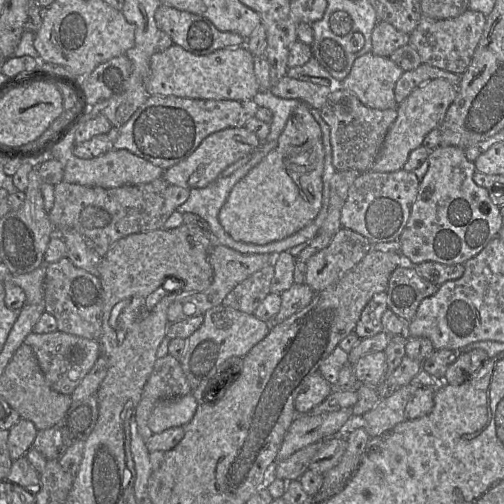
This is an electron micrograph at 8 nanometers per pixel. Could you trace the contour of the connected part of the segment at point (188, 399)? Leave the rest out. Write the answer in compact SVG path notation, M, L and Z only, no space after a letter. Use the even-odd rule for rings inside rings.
M192 394L164 399L158 402L148 418L148 426L153 433L161 433L171 427L189 423L198 403Z

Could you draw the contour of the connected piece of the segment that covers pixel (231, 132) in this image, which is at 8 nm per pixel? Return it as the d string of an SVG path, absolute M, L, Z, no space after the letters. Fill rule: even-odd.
M246 127L226 128L207 136L185 160L164 171L164 179L176 186L204 188L221 176L221 173L238 160L252 154L259 146L258 137Z

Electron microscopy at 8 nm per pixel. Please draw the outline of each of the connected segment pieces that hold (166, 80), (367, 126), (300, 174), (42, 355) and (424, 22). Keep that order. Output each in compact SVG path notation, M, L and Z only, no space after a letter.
M173 43L164 51L156 51L151 56L146 91L150 96L251 100L259 91L253 59L254 56L245 45L218 49L206 55L195 55Z
M341 83L332 89L320 117L329 126L332 162L336 171L369 171L380 152L390 126L397 118L397 110L379 110L364 105L352 92L342 88Z
M300 103L290 114L286 125L277 140L277 147L271 150L231 189L221 207L218 219L225 232L235 241L265 245L280 241L311 223L322 205L322 173L324 148L319 124L312 116L309 106Z
M60 331L45 334L32 332L23 343L33 350L49 387L65 395L72 394L101 355L98 341Z
M469 8L457 17L444 20L422 16L417 27L408 35L408 40L418 52L422 63L462 75L471 62L485 23L486 16Z

